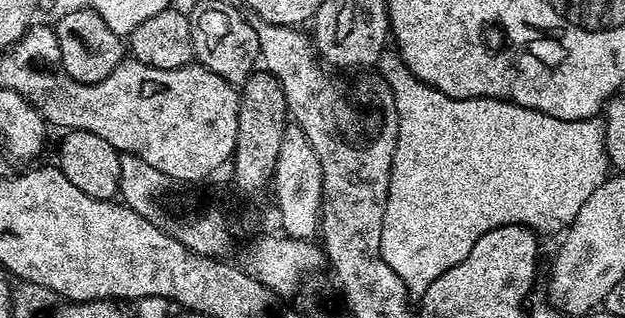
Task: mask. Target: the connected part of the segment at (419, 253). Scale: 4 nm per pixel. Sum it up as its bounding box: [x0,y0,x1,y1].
[377,46,609,298]

